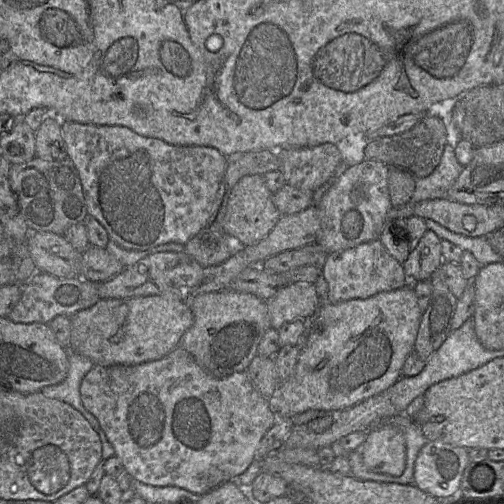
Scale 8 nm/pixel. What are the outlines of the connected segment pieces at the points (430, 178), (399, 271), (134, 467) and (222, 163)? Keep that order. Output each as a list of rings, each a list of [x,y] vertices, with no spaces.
[[[445,145],[440,163],[435,170],[424,178],[416,180],[410,202],[447,198],[447,192],[462,173],[462,166],[456,159],[455,148]]]
[[[379,239],[329,253],[321,269],[328,284],[328,301],[368,298],[379,292],[400,289],[408,284],[403,265],[392,257]]]
[[[176,347],[161,359],[137,365],[94,365],[81,381],[80,397],[86,410],[98,420],[107,440],[114,448],[115,456],[121,461],[131,479],[152,486],[176,486],[198,495],[204,495],[227,481],[236,480],[245,472],[256,459],[261,439],[278,420],[271,402],[253,387],[246,371],[236,372],[224,378],[215,378],[204,371],[193,356],[182,347]]]
[[[61,120],[61,131],[68,158],[73,162],[82,184],[88,218],[96,219],[107,231],[110,240],[128,250],[145,251],[159,245],[174,242],[186,244],[195,236],[208,229],[213,204],[221,187],[229,158],[213,147],[171,145],[161,139],[145,137],[125,126],[82,124],[71,120]]]

